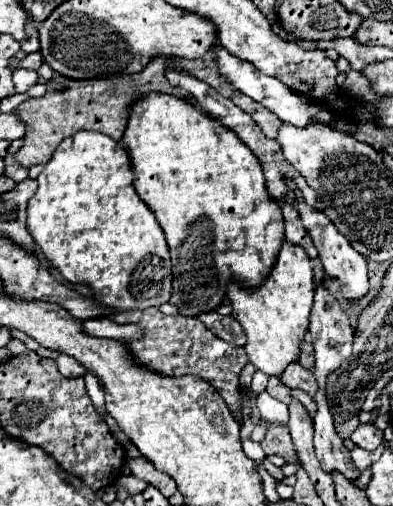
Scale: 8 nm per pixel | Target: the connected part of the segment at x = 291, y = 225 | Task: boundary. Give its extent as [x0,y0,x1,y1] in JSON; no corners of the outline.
[282,205,318,259]

